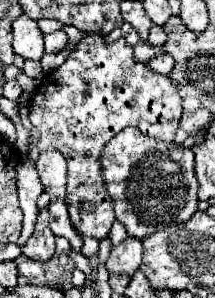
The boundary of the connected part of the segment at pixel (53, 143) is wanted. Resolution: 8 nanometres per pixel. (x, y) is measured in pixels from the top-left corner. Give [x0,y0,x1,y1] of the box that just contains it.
[30,34,182,240]

